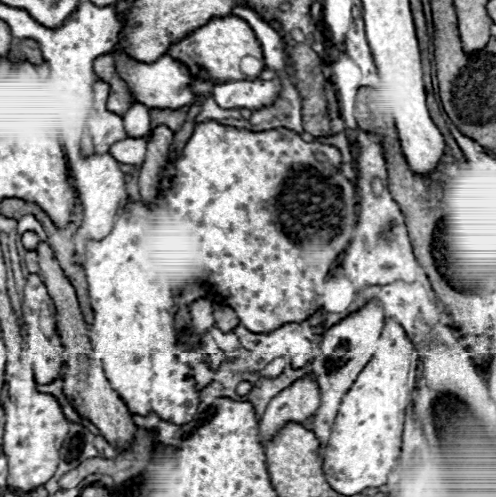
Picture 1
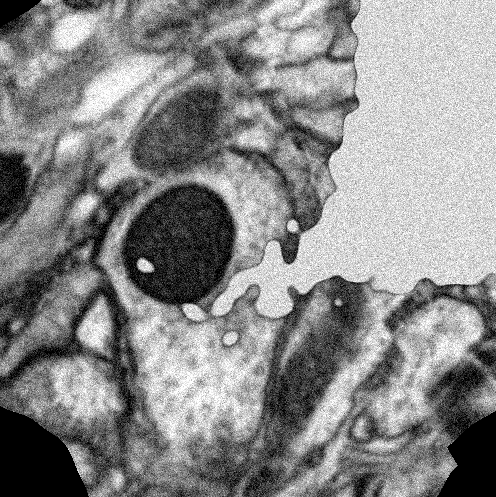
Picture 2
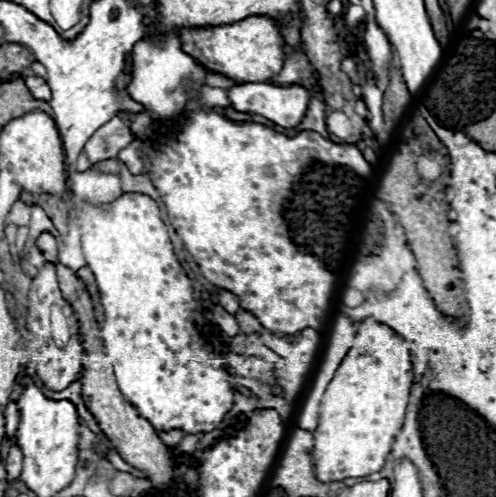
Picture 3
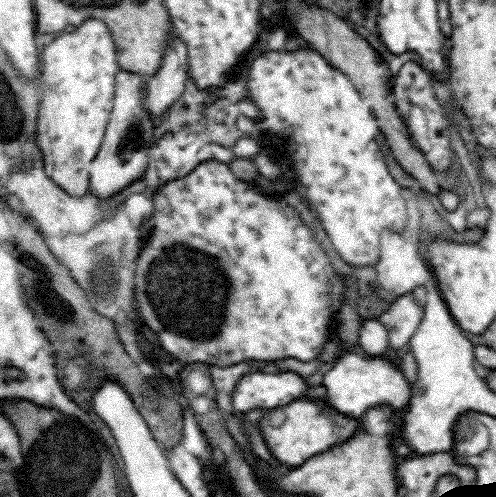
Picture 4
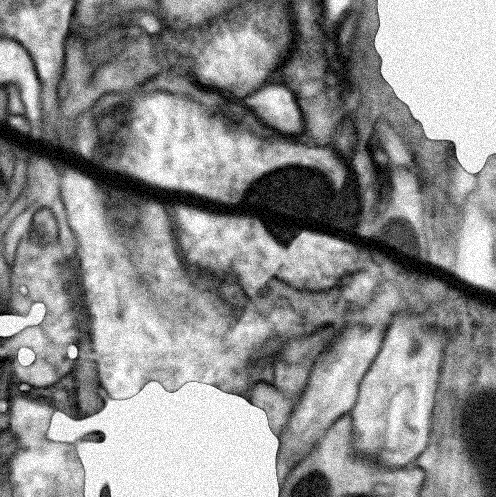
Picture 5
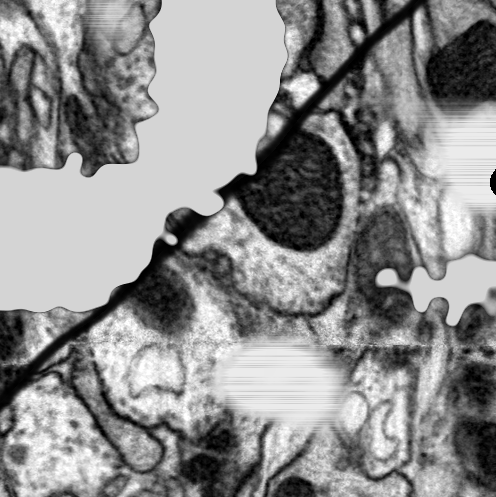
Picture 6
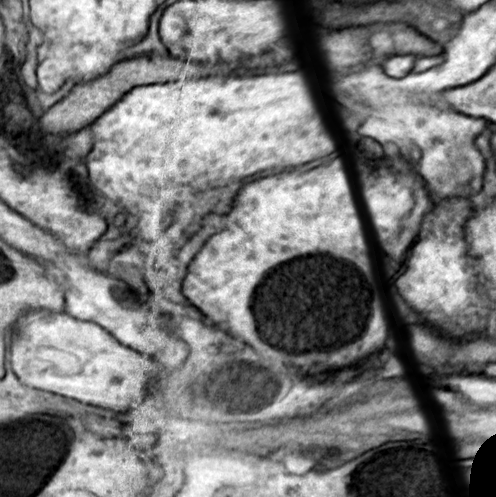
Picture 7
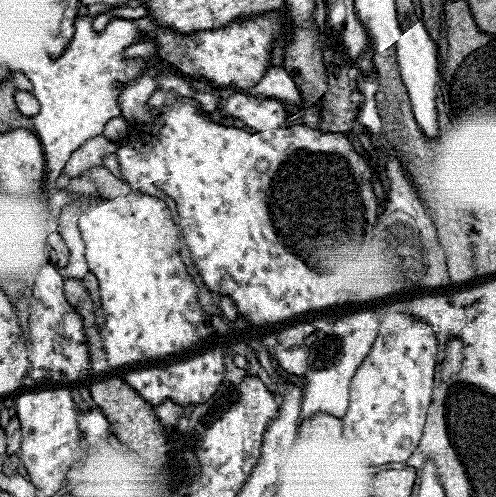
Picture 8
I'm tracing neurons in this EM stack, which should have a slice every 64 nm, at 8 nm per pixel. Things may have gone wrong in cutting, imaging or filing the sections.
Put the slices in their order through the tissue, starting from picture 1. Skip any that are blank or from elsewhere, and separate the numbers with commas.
1, 4, 3, 8, 7, 5, 2, 6

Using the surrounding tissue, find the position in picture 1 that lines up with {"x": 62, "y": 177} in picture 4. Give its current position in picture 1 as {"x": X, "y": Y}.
{"x": 407, "y": 346}

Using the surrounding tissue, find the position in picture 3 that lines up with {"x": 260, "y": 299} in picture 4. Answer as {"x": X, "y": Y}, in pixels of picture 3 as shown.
{"x": 254, "y": 191}

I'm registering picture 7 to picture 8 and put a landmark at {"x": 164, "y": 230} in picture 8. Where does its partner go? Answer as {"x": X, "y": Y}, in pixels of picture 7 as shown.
{"x": 304, "y": 150}

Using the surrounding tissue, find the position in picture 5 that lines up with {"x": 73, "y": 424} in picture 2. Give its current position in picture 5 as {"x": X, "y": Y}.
{"x": 220, "y": 25}

